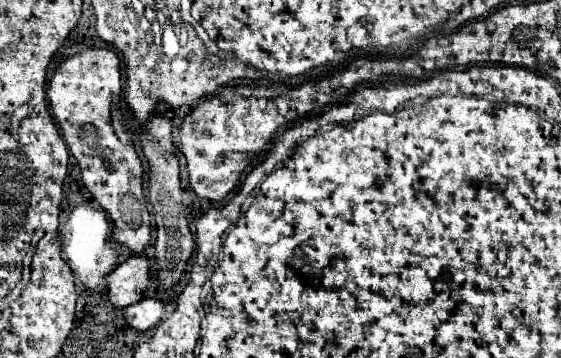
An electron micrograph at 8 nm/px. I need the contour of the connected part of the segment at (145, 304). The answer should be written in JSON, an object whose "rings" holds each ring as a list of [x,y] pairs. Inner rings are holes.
{"rings":[[[144,297],[144,299],[140,299],[140,303],[134,303],[132,307],[126,307],[124,317],[126,317],[126,323],[132,329],[146,331],[146,329],[152,329],[162,319],[164,307],[166,307],[166,303],[162,299]]]}

